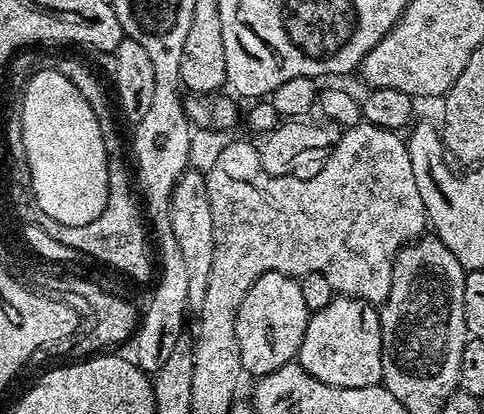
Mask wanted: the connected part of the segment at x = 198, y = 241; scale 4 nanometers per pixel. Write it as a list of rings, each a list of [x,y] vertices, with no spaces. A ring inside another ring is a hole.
[[[186,169],[173,186],[171,232],[179,243],[179,252],[187,264],[189,310],[199,312],[203,308],[203,296],[207,296],[207,280],[211,280],[211,260],[215,260],[215,228],[211,224],[211,200],[207,196],[205,174],[200,170]]]

